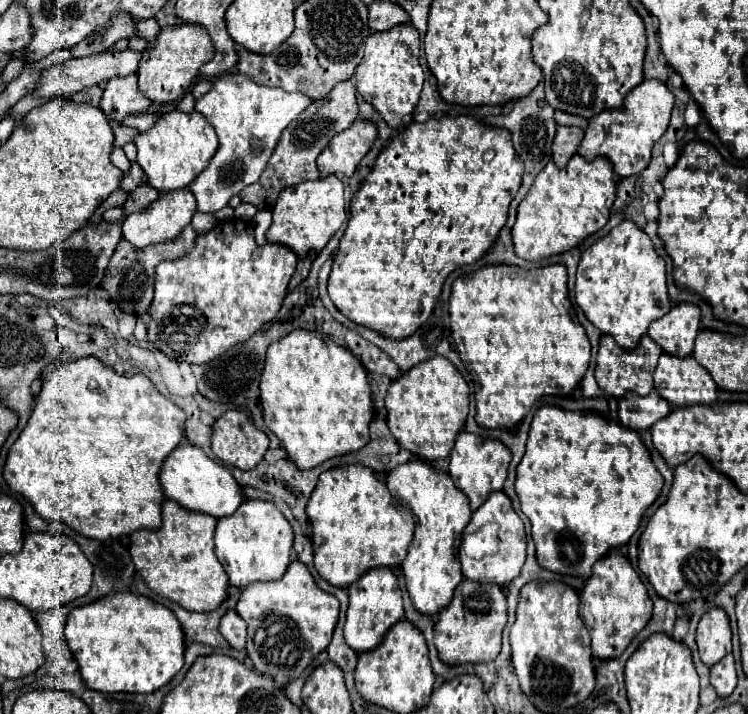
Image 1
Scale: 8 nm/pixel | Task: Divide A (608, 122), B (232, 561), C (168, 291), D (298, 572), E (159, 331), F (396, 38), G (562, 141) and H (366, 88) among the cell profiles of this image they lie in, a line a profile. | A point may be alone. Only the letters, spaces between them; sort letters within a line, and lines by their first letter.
A
B
C E
D
F H
G

